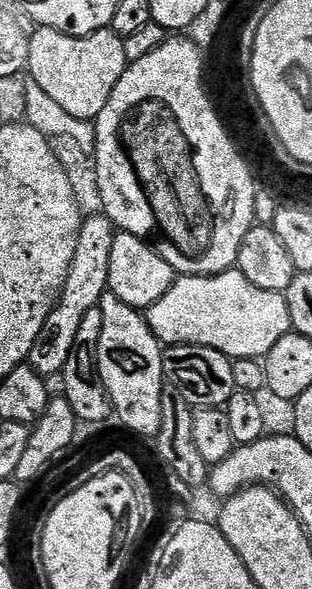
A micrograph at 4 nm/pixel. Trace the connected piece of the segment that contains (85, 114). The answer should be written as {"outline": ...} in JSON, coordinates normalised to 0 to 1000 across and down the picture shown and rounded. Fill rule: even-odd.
{"outline":[[[122,44],[93,68],[83,109],[93,131],[167,163],[218,197],[276,207],[311,204],[321,190],[333,190],[333,177],[346,177],[346,163],[359,163],[359,149],[372,149],[410,110],[394,65],[353,48],[247,65],[151,44]]]}

